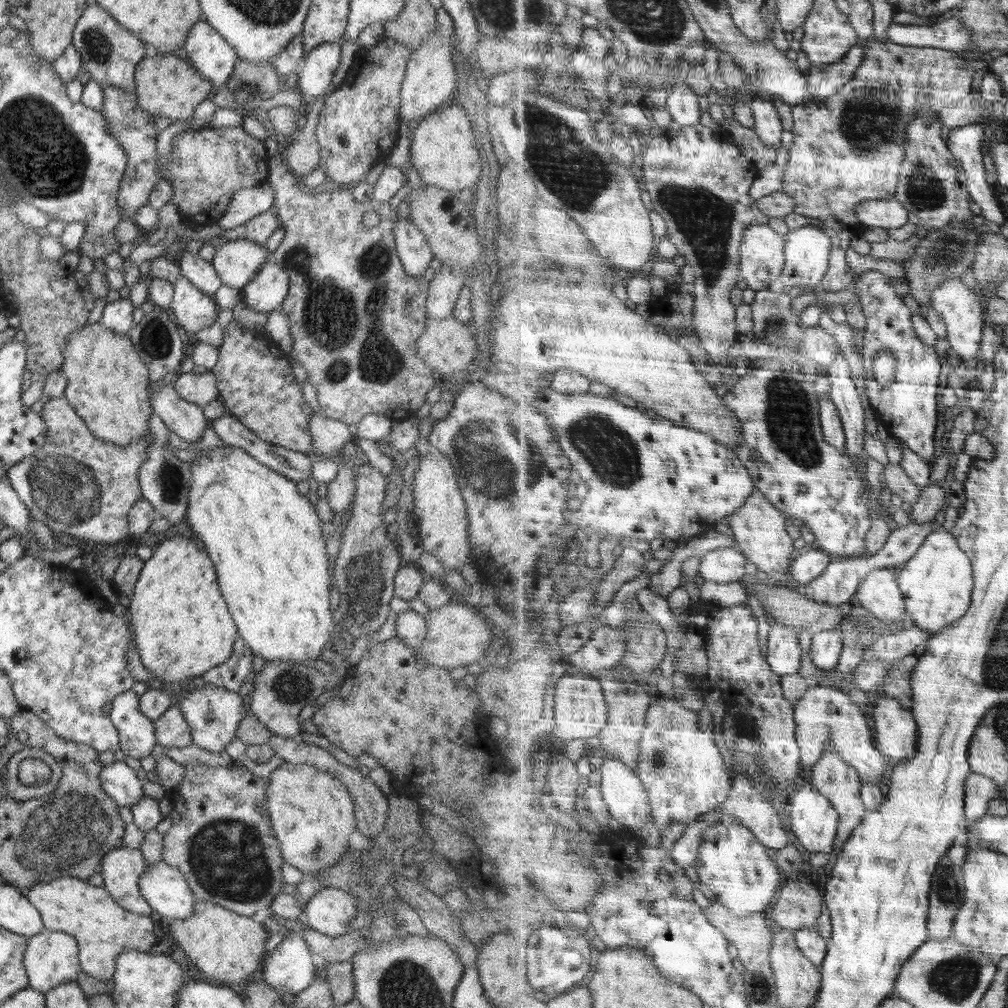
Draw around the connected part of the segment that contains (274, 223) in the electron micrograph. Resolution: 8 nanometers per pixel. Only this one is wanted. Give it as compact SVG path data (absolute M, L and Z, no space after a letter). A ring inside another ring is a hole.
M270 211L262 212L258 216L254 216L246 224L230 230L224 230L224 240L251 240L252 242L262 245L268 242L268 238L274 230L280 228L279 220Z

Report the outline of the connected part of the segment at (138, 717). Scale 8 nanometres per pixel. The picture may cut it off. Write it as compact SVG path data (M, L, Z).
M122 692L111 702L109 717L118 729L122 752L140 761L150 755L157 742L153 720L142 714L139 701L136 692Z

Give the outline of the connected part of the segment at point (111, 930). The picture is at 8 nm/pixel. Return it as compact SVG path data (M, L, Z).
M64 877L54 882L38 883L24 891L27 900L38 910L43 926L50 931L64 932L78 941L81 971L101 981L110 982L115 974L115 963L122 952L136 950L148 953L156 943L154 924L145 915L138 915L121 908L102 886L94 886L85 880Z

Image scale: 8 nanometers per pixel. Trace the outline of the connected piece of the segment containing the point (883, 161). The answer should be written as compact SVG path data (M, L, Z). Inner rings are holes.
M871 37L870 39L865 40L864 45L868 47L867 60L865 61L864 66L858 70L854 80L848 85L845 85L838 95L835 95L828 100L818 100L816 102L803 103L793 107L796 133L794 142L789 150L790 156L789 162L787 163L783 190L796 199L796 213L807 217L818 218L822 221L822 225L818 227L824 229L824 231L826 231L826 233L833 239L830 270L822 282L825 290L832 292L846 290L850 284L854 284L855 282L855 272L852 270L852 265L848 263L846 254L848 254L848 248L850 248L852 240L863 235L864 232L870 228L858 218L856 207L862 205L862 203L866 203L866 201L894 199L898 194L898 183L901 182L902 165L906 162L906 153L908 153L908 150L906 150L906 141L908 141L908 124L920 115L920 109L922 109L922 105L926 103L925 98L928 97L928 101L932 102L936 108L952 107L960 102L967 101L969 94L973 92L972 82L974 82L974 75L976 74L975 68L966 65L964 57L956 51L936 50L935 47L906 46L898 44L890 38L888 38L886 42L882 42L882 40L877 37Z

